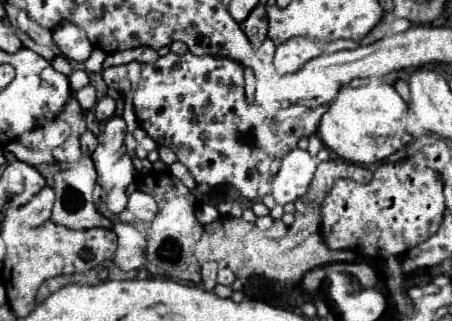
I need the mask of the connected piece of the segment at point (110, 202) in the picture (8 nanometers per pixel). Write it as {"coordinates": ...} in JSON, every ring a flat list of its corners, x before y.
{"coordinates":[[113,187,107,195,107,205,114,214,119,214,126,209,128,195,124,187]]}

